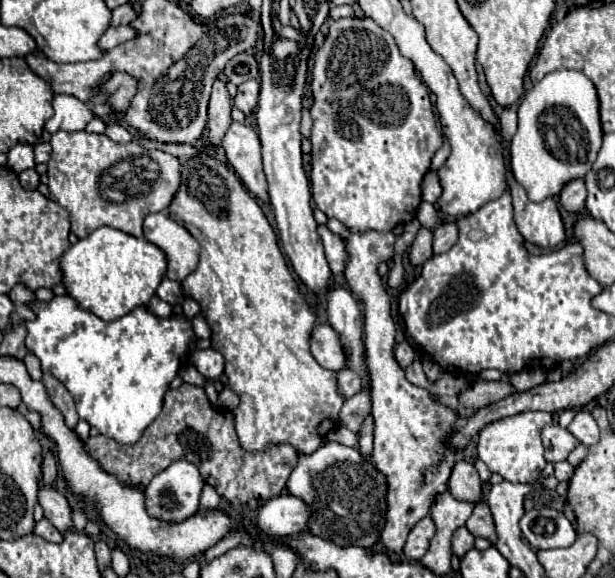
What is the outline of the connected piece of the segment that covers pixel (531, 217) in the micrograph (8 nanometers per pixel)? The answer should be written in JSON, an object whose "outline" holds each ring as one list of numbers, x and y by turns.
{"outline":[[508,171,508,185,512,193,514,205,514,219,518,225,520,235,542,249,554,249,564,243,564,223,558,211,558,203,554,199,544,199,534,203,526,197,526,191,514,181,512,173]]}

